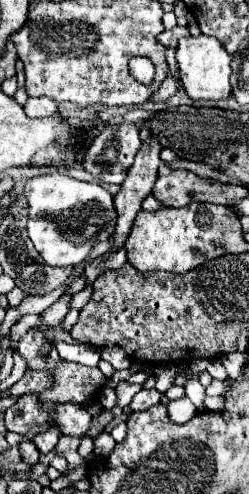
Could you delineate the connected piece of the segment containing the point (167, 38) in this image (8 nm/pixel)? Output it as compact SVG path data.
M175 26L171 30L165 30L157 36L157 42L161 42L163 46L167 48L177 48L177 40L183 38L183 36L189 36L189 30L185 26Z

